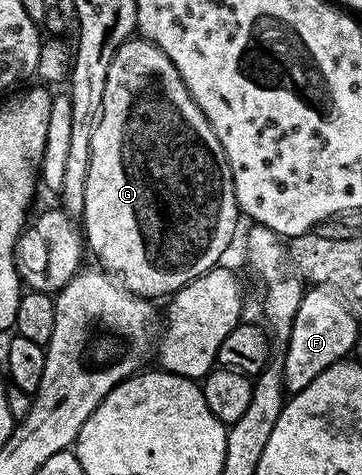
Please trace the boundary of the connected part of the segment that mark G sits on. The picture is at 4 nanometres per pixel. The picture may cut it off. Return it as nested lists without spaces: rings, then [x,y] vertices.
[[[141,38],[125,40],[116,50],[116,54],[108,66],[108,80],[104,82],[104,106],[98,116],[96,130],[92,134],[92,158],[88,162],[88,186],[84,186],[84,210],[80,220],[84,225],[85,243],[88,245],[89,251],[90,248],[94,251],[95,258],[99,260],[97,263],[109,275],[115,277],[123,288],[127,288],[136,296],[147,298],[166,295],[169,297],[171,294],[179,292],[188,282],[192,282],[200,274],[215,267],[221,261],[218,259],[225,254],[226,247],[234,240],[234,231],[238,228],[240,213],[228,158],[208,122],[208,118],[204,118],[200,106],[196,106],[192,94],[184,86],[176,66],[172,66],[168,54],[164,54],[164,50],[160,50],[158,45],[151,40]]]

